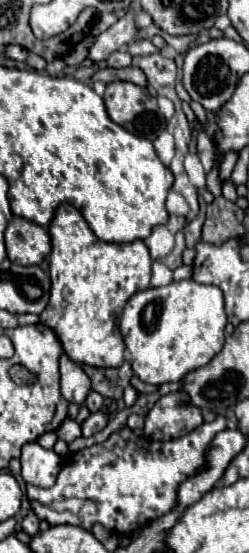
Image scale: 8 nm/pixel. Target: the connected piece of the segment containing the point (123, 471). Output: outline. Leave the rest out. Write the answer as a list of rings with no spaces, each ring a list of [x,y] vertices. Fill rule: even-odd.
[[[216,416],[214,422],[204,422],[190,434],[170,442],[154,442],[144,436],[136,438],[130,428],[124,428],[112,434],[104,444],[94,444],[74,452],[62,466],[52,488],[44,490],[38,486],[28,486],[28,494],[36,494],[36,500],[32,500],[34,512],[50,526],[72,524],[84,530],[92,530],[92,526],[98,522],[106,530],[124,536],[134,530],[142,530],[146,524],[174,508],[180,482],[204,468],[210,438],[214,438],[214,434],[224,428],[226,418]],[[70,498],[84,502],[76,514],[64,510],[64,502]]]

